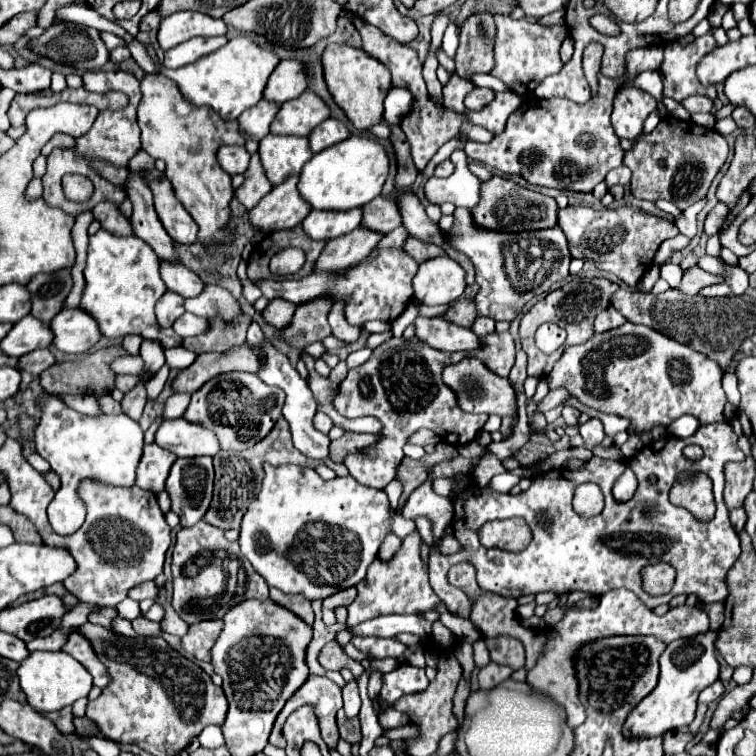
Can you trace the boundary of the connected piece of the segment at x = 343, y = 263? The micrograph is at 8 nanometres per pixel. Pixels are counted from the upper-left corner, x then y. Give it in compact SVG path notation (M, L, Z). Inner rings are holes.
M357 227L349 235L331 239L325 245L315 269L341 271L345 267L353 267L359 261L363 261L377 247L377 243L381 239L383 239L383 235L379 235L377 231L371 231L367 227Z

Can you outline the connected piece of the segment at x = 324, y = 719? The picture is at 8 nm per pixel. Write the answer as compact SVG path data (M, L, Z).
M309 675L307 681L303 683L303 687L293 693L293 697L285 703L285 707L281 709L281 713L275 719L269 743L275 747L285 747L285 739L281 735L283 723L287 721L287 717L297 711L303 703L315 705L315 717L319 719L319 727L321 727L321 737L327 743L329 749L337 749L337 741L339 741L339 731L337 731L337 723L335 723L335 713L341 709L343 701L341 701L341 687L337 683L333 683L331 679L327 679L325 675Z

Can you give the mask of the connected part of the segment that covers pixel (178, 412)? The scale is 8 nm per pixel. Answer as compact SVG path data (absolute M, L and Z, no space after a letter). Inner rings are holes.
M175 393L173 397L167 399L165 409L163 409L163 417L165 419L179 419L179 417L183 417L187 405L189 405L189 395L187 393Z

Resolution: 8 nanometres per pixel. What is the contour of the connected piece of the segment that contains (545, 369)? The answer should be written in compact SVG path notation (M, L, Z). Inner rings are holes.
M573 277L569 283L565 283L563 287L547 293L541 301L537 301L521 319L521 325L519 325L519 335L521 335L521 347L523 351L527 353L529 357L529 365L527 365L527 375L529 377L545 377L551 373L553 365L557 363L557 359L561 357L563 353L563 347L551 355L545 355L541 353L537 347L535 347L535 331L541 323L555 323L555 325L561 325L565 331L567 331L567 343L565 347L569 345L579 345L579 343L585 343L591 335L593 335L593 321L595 321L595 315L599 311L603 311L607 305L609 305L609 297L617 291L617 283L605 279L605 277L595 277L595 279L587 279L587 277Z

